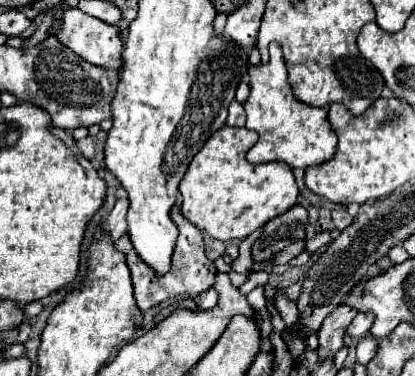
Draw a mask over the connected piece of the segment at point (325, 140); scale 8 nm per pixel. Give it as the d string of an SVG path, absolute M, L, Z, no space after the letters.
M278 43L270 45L270 63L250 67L248 71L250 97L244 105L248 121L246 127L260 135L258 143L246 153L246 159L254 165L282 161L290 167L308 169L320 163L326 163L336 153L336 133L328 123L326 109L310 107L292 97L292 87L288 85L288 73Z

